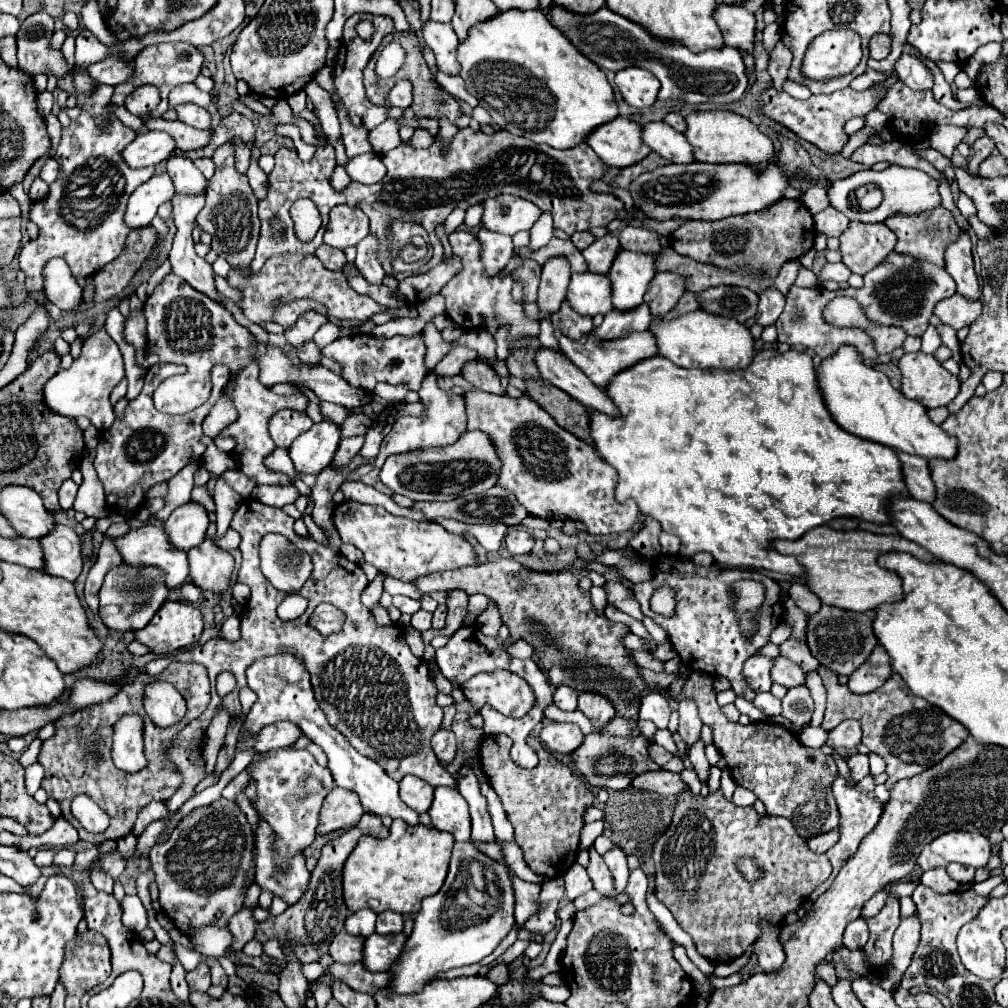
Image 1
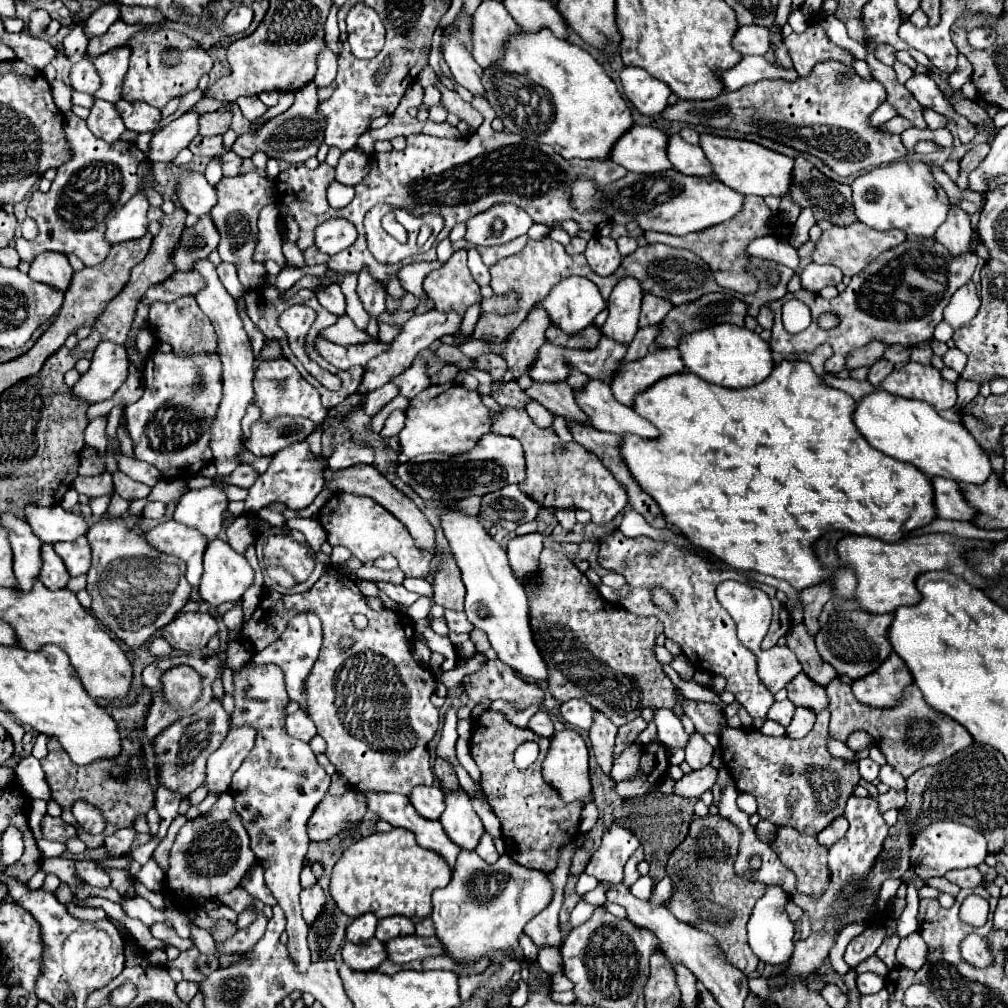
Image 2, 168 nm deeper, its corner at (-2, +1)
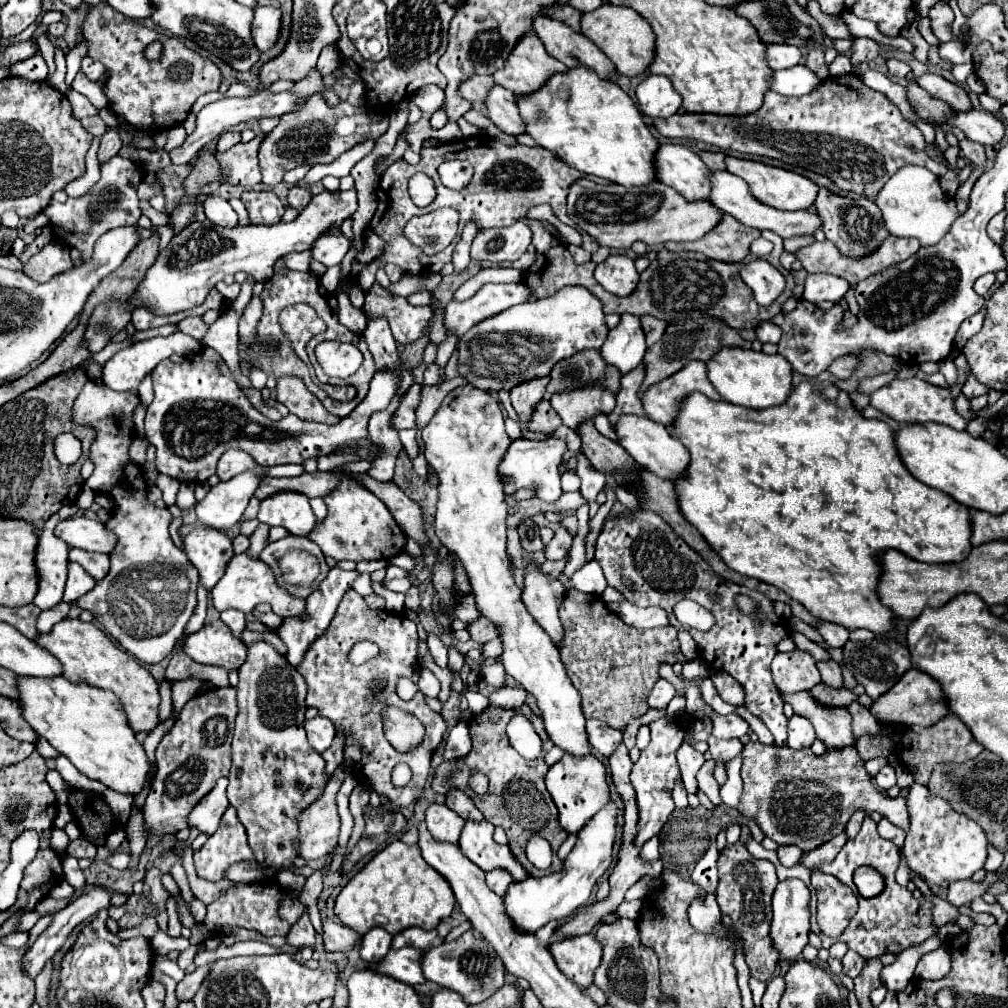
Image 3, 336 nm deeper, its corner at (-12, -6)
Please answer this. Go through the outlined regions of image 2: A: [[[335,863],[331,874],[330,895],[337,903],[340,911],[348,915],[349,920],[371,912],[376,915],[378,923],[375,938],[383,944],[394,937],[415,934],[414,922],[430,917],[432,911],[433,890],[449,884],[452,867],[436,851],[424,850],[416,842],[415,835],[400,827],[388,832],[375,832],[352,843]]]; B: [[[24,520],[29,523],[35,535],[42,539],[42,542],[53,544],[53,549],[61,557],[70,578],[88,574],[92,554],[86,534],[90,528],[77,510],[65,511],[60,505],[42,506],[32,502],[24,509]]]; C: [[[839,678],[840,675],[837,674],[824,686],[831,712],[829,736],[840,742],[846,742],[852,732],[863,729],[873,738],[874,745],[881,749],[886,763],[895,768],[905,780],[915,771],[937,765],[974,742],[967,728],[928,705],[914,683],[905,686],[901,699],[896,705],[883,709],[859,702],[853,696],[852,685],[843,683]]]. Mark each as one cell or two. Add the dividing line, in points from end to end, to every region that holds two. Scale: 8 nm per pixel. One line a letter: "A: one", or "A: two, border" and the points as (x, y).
A: two, border (378, 920), (391, 914), (398, 914), (411, 918), (414, 921)
B: two, border (85, 536), (80, 535), (72, 540), (57, 541), (53, 544)
C: one

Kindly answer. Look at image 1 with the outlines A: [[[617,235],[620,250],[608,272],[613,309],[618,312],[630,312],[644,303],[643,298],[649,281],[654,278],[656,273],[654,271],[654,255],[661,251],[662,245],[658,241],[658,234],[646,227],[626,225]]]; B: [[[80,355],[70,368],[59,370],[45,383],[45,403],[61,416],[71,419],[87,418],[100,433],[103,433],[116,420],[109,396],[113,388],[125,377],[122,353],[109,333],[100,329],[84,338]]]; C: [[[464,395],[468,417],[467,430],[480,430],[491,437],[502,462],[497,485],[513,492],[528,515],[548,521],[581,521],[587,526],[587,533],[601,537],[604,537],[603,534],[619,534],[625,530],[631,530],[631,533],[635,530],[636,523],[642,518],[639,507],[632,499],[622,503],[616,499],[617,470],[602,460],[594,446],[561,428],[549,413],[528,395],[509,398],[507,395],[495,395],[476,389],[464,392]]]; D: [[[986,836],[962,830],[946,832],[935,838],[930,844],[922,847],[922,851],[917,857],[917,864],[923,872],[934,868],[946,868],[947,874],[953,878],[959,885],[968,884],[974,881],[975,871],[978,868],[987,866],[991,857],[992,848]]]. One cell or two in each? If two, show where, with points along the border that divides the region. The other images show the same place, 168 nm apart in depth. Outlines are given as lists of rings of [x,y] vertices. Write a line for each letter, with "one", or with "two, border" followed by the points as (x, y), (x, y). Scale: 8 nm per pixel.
A: two, border (620, 249), (652, 252), (654, 254)
B: one
C: one
D: two, border (945, 867), (951, 862), (956, 862), (976, 868)

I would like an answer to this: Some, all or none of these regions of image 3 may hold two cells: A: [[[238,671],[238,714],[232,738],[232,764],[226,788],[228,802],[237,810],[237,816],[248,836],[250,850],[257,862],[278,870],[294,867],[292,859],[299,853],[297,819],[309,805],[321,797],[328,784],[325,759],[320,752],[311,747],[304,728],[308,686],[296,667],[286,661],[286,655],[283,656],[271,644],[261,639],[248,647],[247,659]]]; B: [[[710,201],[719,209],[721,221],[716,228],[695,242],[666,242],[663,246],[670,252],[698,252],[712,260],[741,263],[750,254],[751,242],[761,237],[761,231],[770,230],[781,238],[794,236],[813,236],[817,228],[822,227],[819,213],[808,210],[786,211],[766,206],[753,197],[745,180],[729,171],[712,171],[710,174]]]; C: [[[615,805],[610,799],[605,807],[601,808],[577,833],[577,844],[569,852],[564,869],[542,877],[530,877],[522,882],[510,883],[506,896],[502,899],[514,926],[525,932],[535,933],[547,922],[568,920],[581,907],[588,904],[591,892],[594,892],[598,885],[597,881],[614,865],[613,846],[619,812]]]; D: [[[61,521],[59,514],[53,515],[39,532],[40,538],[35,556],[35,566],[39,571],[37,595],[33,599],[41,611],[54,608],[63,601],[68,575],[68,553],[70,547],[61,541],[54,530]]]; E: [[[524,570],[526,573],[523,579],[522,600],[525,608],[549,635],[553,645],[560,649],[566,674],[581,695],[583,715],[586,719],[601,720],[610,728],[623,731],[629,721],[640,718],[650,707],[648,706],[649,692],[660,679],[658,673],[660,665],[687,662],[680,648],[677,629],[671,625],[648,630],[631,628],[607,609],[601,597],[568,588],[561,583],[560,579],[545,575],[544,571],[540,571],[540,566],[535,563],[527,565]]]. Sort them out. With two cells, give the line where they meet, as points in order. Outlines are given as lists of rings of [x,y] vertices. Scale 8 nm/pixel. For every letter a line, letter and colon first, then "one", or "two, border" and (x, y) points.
A: one
B: two, border (722, 213), (730, 213), (740, 223), (760, 231)
C: one
D: one
E: two, border (567, 586), (558, 613), (563, 628), (563, 639), (560, 648)

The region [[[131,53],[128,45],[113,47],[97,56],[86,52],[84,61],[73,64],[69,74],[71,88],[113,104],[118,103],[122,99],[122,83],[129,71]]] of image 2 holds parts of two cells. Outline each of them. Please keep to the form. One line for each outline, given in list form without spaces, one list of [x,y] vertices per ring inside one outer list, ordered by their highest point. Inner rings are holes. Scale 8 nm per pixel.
[[[128,45],[113,47],[97,56],[91,56],[90,52],[85,53],[84,61],[93,63],[101,76],[101,87],[94,96],[113,104],[122,99],[122,83],[124,75],[129,71],[131,53],[133,53],[132,49]]]
[[[88,61],[73,64],[71,74],[69,74],[70,86],[75,91],[94,95],[101,87],[101,76],[93,63]]]

